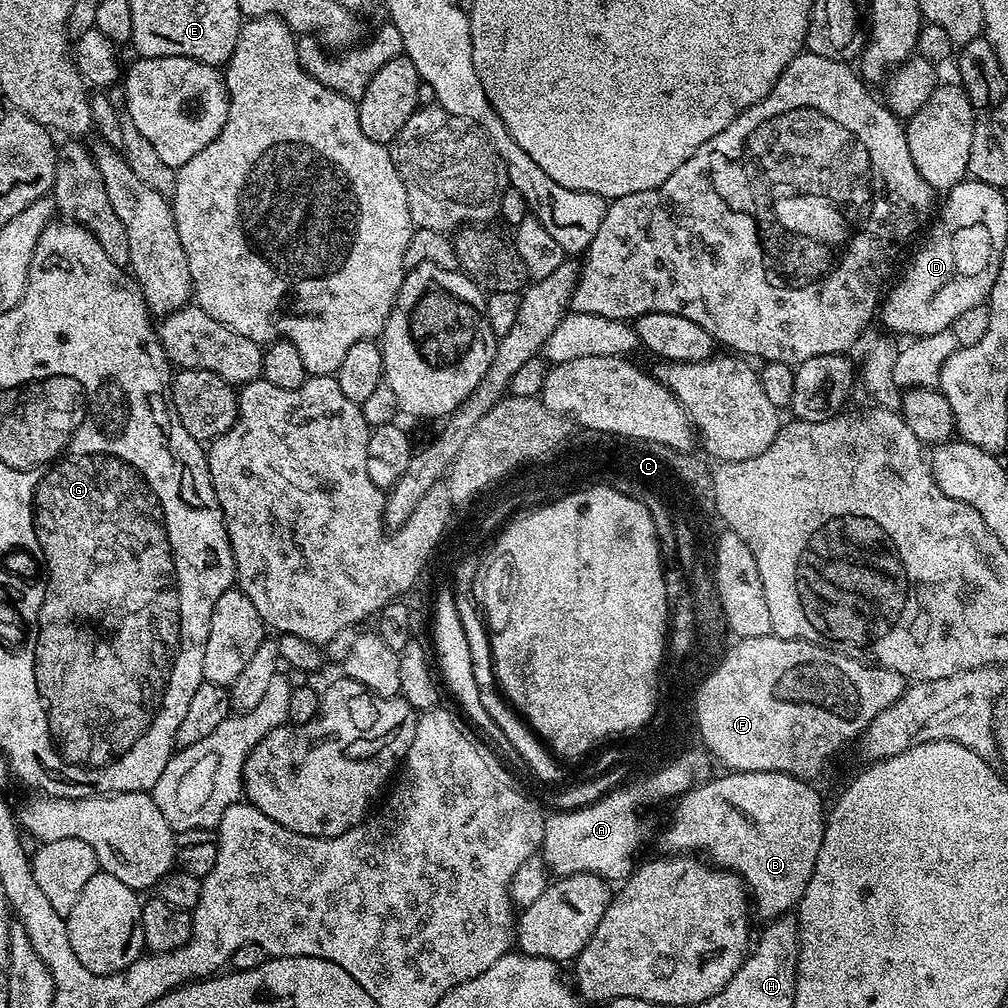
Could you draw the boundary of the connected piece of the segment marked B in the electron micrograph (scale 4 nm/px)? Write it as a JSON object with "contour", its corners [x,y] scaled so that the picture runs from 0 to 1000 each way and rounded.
{"contour":[[[723,765],[718,769],[722,770],[699,774],[670,795],[671,803],[659,821],[660,842],[667,847],[697,847],[709,860],[729,865],[738,874],[749,904],[751,901],[758,911],[785,906],[808,867],[817,830],[819,798],[817,802],[801,773],[779,766]]]}

